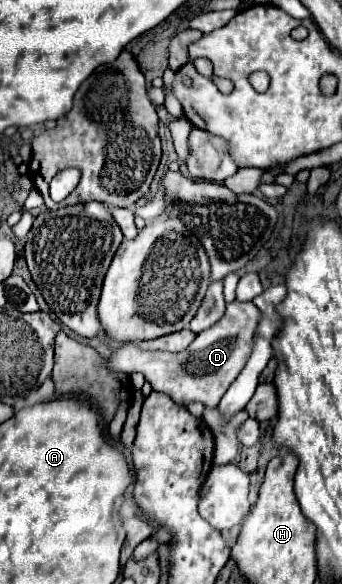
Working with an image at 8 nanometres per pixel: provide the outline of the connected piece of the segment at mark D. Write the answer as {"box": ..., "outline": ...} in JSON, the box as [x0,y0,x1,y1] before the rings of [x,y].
{"box":[104,302,258,408],"outline":[[[238,302],[226,304],[224,316],[212,324],[210,328],[202,330],[194,342],[178,352],[148,352],[138,348],[136,344],[124,344],[122,348],[114,350],[110,358],[104,360],[106,368],[112,372],[144,374],[146,382],[150,382],[152,390],[166,392],[176,404],[188,402],[202,402],[208,408],[216,408],[220,398],[224,396],[226,388],[234,382],[242,364],[246,364],[254,340],[254,324],[258,324],[258,308],[252,302]]]}

